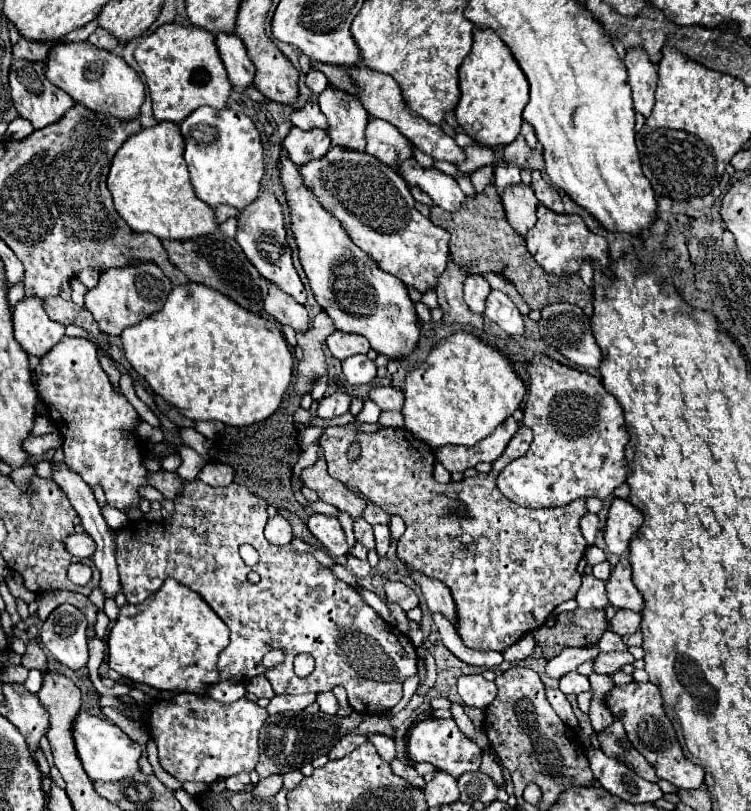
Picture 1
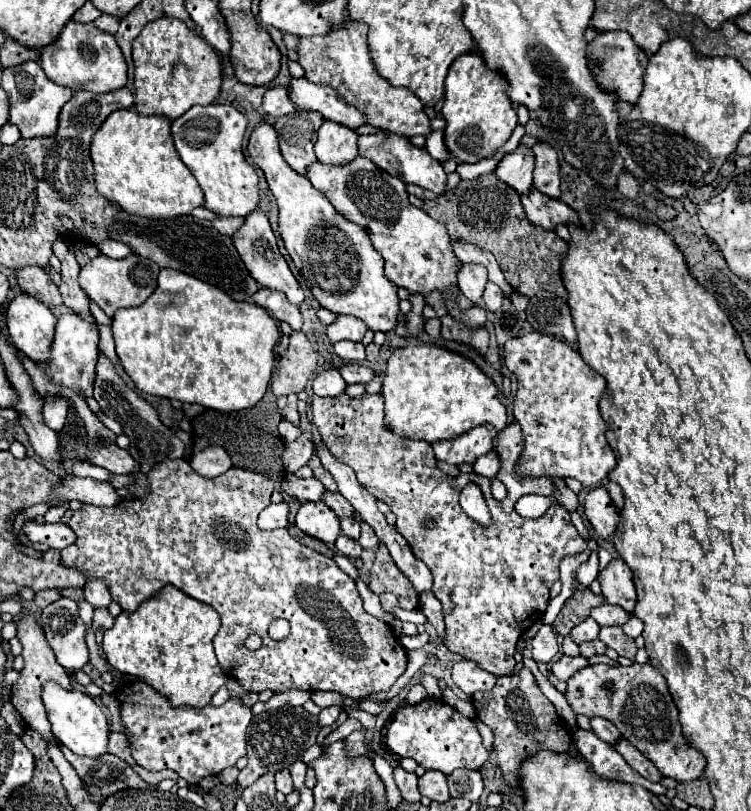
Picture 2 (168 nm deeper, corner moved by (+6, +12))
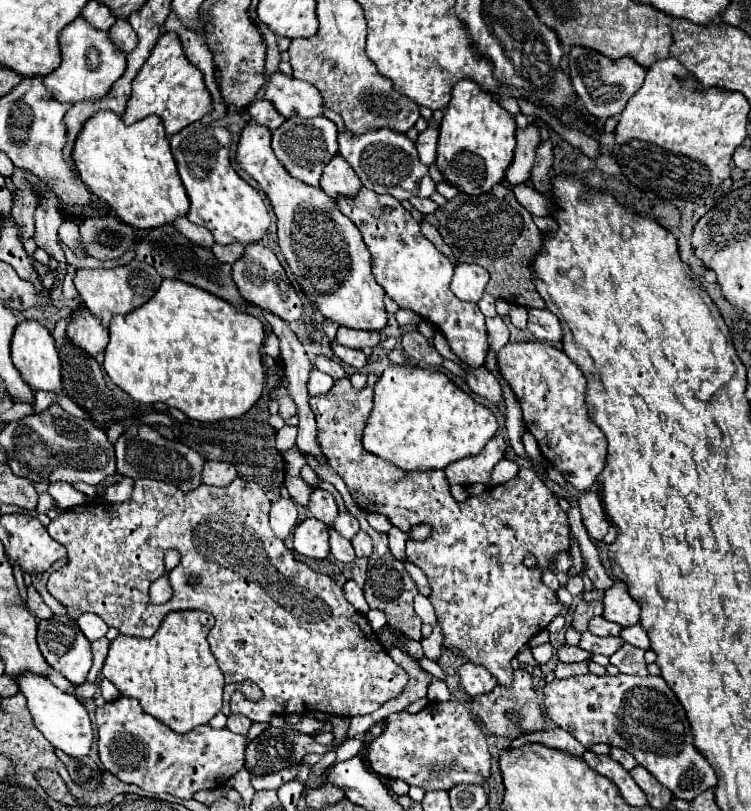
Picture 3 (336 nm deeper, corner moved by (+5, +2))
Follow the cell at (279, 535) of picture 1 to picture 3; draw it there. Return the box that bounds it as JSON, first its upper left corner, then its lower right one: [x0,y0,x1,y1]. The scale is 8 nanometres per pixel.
[271,499,297,539]

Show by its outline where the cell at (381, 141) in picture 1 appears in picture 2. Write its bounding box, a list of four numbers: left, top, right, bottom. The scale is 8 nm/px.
[288,77,364,129]

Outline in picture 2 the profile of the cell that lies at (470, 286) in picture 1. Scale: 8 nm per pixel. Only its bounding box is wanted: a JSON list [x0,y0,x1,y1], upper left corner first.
[458,263,488,303]

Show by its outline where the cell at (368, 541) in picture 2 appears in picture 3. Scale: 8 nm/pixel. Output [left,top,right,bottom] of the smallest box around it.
[351,531,373,557]

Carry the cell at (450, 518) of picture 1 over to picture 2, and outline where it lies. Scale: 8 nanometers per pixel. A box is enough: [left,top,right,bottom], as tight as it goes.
[312,393,586,677]

